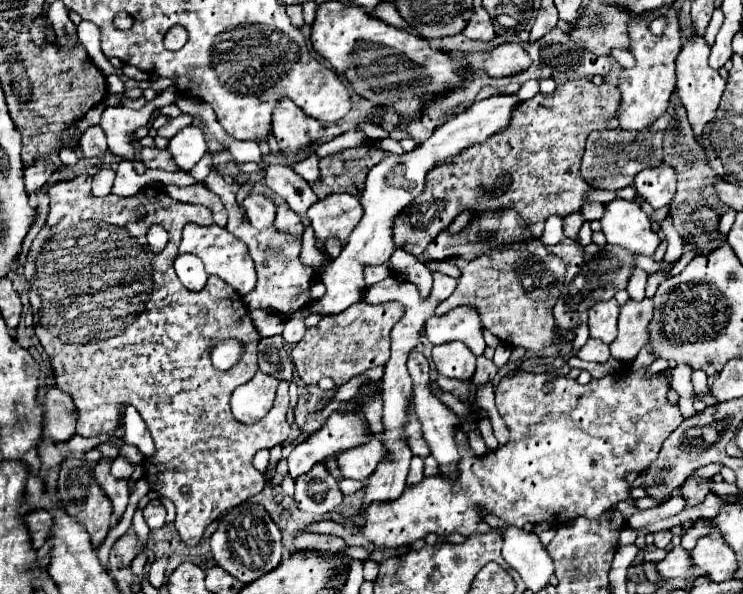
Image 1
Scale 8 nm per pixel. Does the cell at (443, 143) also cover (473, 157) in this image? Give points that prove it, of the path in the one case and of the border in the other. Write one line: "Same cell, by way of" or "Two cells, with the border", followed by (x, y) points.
Two cells, with the border (433, 169), (439, 163), (463, 153), (465, 149), (468, 149), (468, 146), (488, 141), (488, 138), (492, 137)

